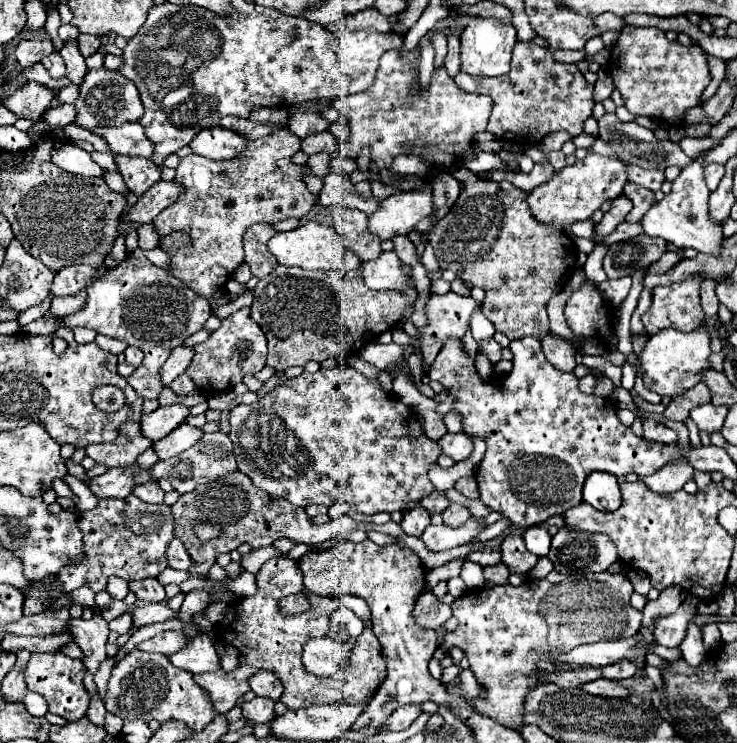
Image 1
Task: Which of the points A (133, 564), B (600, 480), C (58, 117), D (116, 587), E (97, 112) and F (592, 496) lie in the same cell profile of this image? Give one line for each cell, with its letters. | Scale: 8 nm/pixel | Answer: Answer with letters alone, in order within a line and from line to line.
A
B F
C
D
E

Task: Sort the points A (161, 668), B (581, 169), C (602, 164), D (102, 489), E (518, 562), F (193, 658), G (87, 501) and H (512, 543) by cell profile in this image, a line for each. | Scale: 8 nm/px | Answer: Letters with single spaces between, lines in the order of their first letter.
A
B C
D
E H
F
G

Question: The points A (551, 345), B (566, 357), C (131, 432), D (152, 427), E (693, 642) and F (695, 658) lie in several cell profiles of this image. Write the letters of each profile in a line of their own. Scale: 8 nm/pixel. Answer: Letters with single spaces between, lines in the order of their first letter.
A B
C
D
E F

